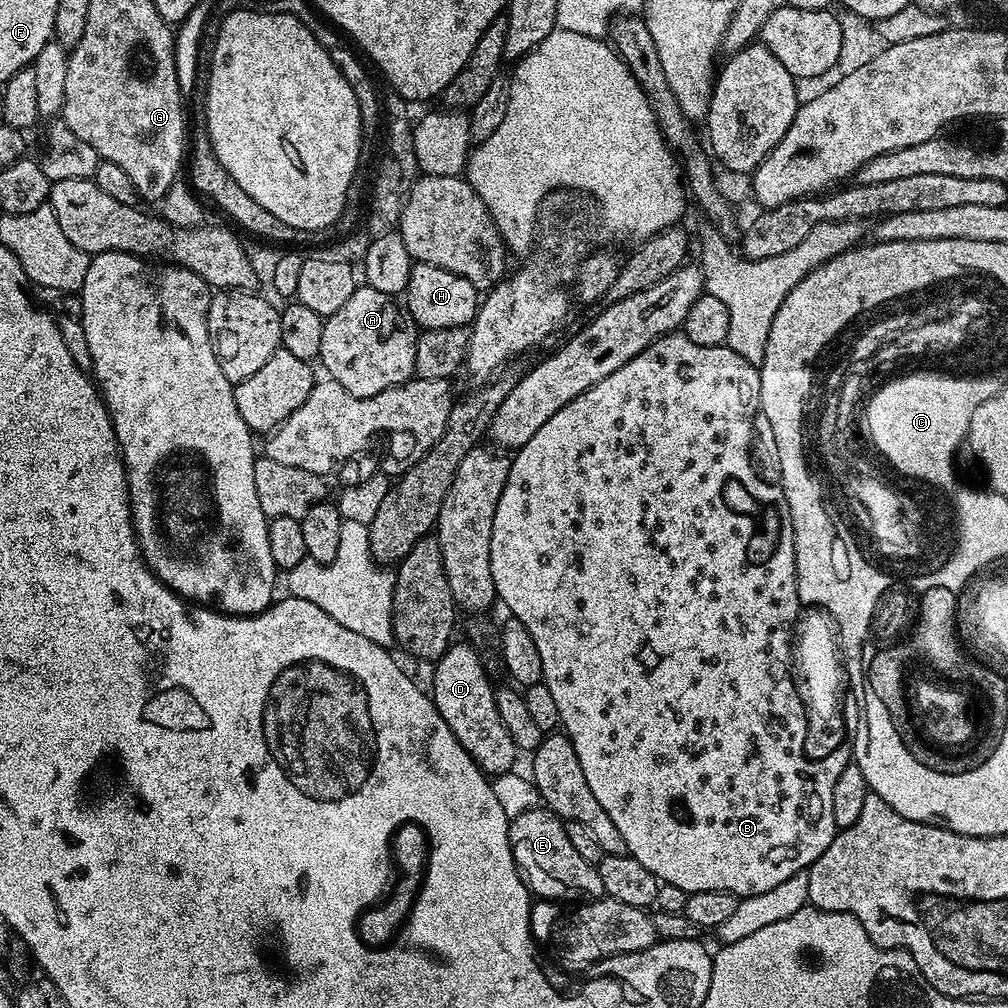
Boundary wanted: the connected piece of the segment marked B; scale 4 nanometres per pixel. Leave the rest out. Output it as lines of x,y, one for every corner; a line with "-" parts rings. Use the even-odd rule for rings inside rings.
669,334
659,336
654,343
646,346
626,366
618,366
614,374
606,374
602,382
590,386
578,398
571,400
530,442
526,442
521,448
515,449
511,457
512,465
510,474
506,478
506,486
502,490
502,498
498,498
498,506
494,510
494,526
492,527
492,537
490,538
490,574
494,578
494,590
499,603
505,604
509,608
511,619
522,622
526,630
530,630
530,638
534,638
534,646
538,646
538,658
542,658
542,674
544,683
554,697
554,703
558,706
560,723
563,731
568,737
568,741
574,746
574,754
578,754
578,762
582,762
582,774
586,774
586,783
589,784
594,798
598,798
598,806
610,814
610,822
618,826
622,833
622,838
626,838
628,847
627,855
638,858
650,874
654,874
656,879
678,886
678,890
683,892
697,892
698,890
718,890
719,892
729,892
738,898
752,895
764,894
780,882
785,882
791,875
798,874
812,867
813,862
824,853
826,846
836,837
838,831
834,822
834,780
838,774
853,759
851,747
840,747
829,757
821,760
809,760
803,750
806,742
807,712
803,708
798,690
795,688
793,680
793,635
797,623
797,617
802,612
798,586
796,585
796,555
794,554
794,538
792,537
792,524
788,520
788,503
784,497
784,492
779,483
767,484
762,477
756,473
756,468
752,465
752,456
748,453
748,447
752,444
752,427
758,424
758,413
760,412
760,373
757,365
746,362
734,350
727,346
711,348
710,346
694,346
690,338
683,334

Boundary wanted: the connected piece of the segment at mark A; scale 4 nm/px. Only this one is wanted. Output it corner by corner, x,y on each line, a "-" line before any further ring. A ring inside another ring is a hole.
367,286
357,287
354,294
350,294
350,298
338,309
334,314
330,314
324,321
324,329
322,330
322,340
320,353
318,355
319,362
324,363
324,368
331,379
337,380
350,394
354,394
358,398
370,398
374,394
382,394
382,390
390,390
394,386
404,384
414,376
414,346
416,345
417,329
414,327
411,319
396,305
397,301
391,296
382,294
378,290

